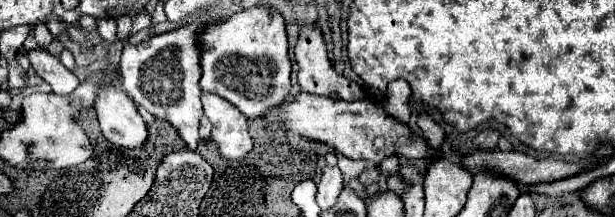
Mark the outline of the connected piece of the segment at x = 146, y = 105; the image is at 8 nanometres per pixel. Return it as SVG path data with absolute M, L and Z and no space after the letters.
M131 17L117 19L117 37L123 43L121 53L121 87L123 91L151 115L169 121L179 137L189 149L197 149L199 143L199 119L201 109L201 89L199 89L199 65L197 65L197 35L207 23L193 23L187 27L173 29L169 33L153 35L151 39L133 45L127 41L127 31L131 31Z

